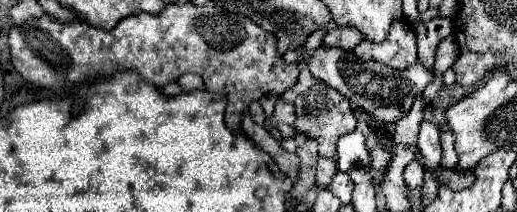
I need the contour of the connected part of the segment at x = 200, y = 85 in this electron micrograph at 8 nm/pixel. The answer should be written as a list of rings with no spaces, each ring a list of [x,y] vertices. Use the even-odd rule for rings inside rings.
[[[184,74],[184,76],[178,80],[178,84],[182,86],[184,92],[190,92],[190,90],[204,90],[204,82],[202,82],[202,78],[196,76],[196,74]]]

